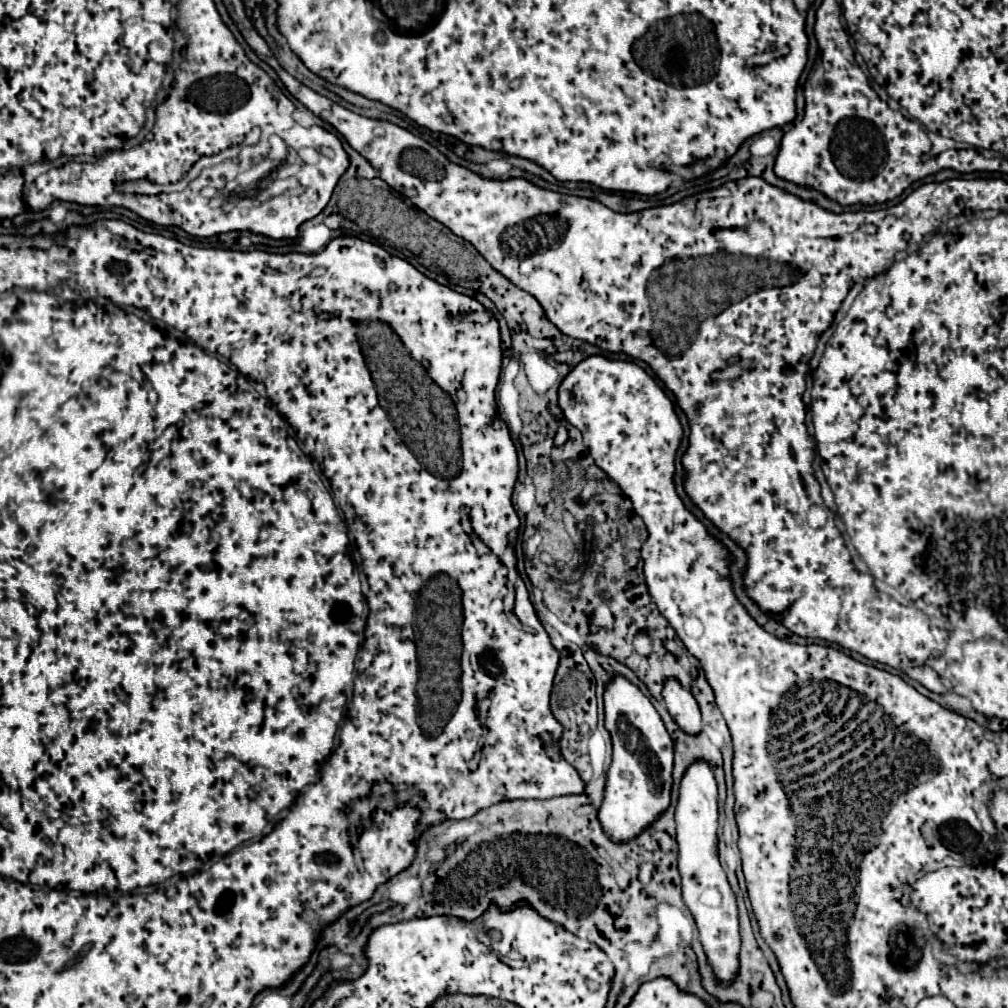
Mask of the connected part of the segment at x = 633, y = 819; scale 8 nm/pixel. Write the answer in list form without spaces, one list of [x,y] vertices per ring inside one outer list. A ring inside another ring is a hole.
[[[613,675],[605,685],[603,707],[605,729],[613,741],[613,761],[607,771],[599,821],[611,839],[623,841],[639,835],[639,831],[651,825],[657,815],[669,807],[673,741],[651,701],[623,675]]]

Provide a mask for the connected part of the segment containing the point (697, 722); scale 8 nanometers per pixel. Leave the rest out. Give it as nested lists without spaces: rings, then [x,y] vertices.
[[[669,677],[663,683],[661,695],[663,695],[663,701],[671,717],[683,731],[691,735],[701,731],[701,713],[699,713],[699,705],[695,697],[691,695],[691,691],[687,691],[675,677]]]

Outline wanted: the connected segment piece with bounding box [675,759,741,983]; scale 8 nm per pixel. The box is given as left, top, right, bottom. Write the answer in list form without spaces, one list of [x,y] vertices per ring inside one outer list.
[[[695,759],[681,777],[679,799],[675,807],[675,823],[683,901],[697,923],[699,941],[703,943],[703,949],[717,979],[729,983],[739,967],[739,921],[735,895],[717,857],[717,781],[711,765],[705,759]]]

